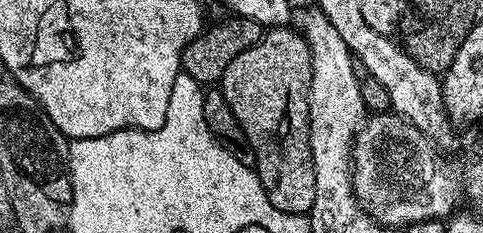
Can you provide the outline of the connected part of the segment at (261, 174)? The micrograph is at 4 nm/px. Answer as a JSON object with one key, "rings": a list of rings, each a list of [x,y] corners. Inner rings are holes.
{"rings":[[[293,26],[270,28],[262,35],[261,41],[251,50],[243,50],[219,82],[219,90],[231,106],[231,114],[243,126],[243,134],[255,154],[255,171],[258,180],[267,192],[276,210],[286,214],[304,213],[311,210],[315,202],[315,166],[311,158],[309,141],[309,91],[311,90],[311,50],[304,35]]]}

